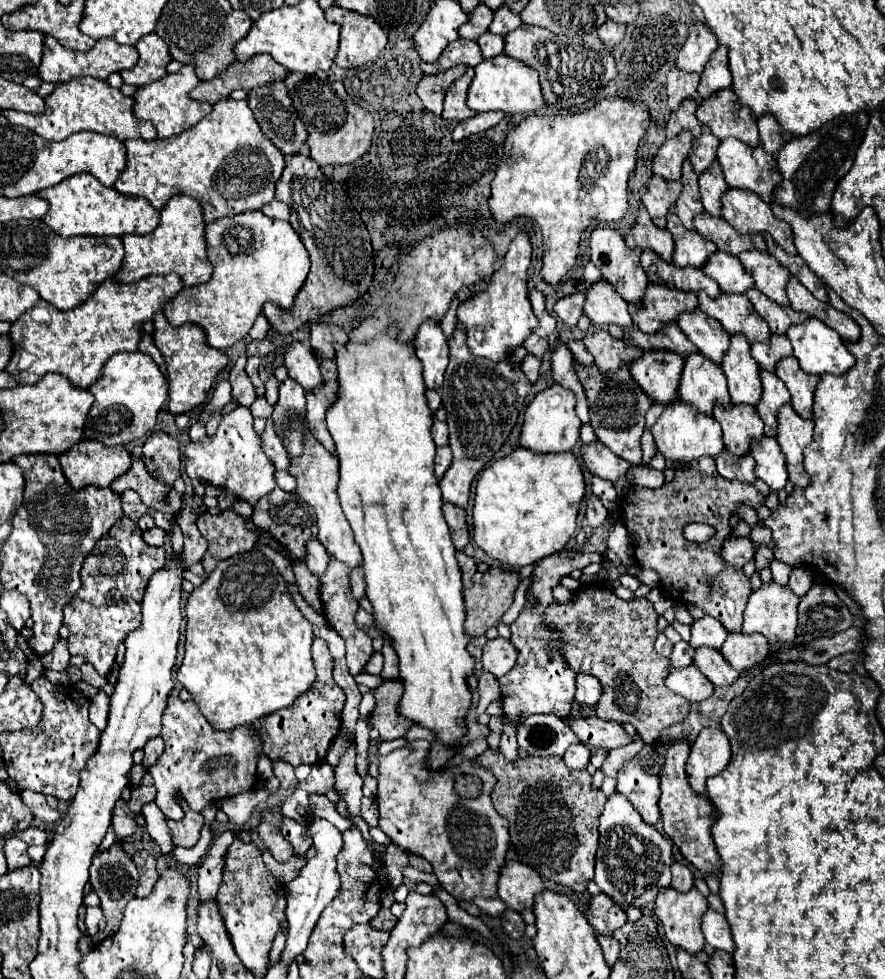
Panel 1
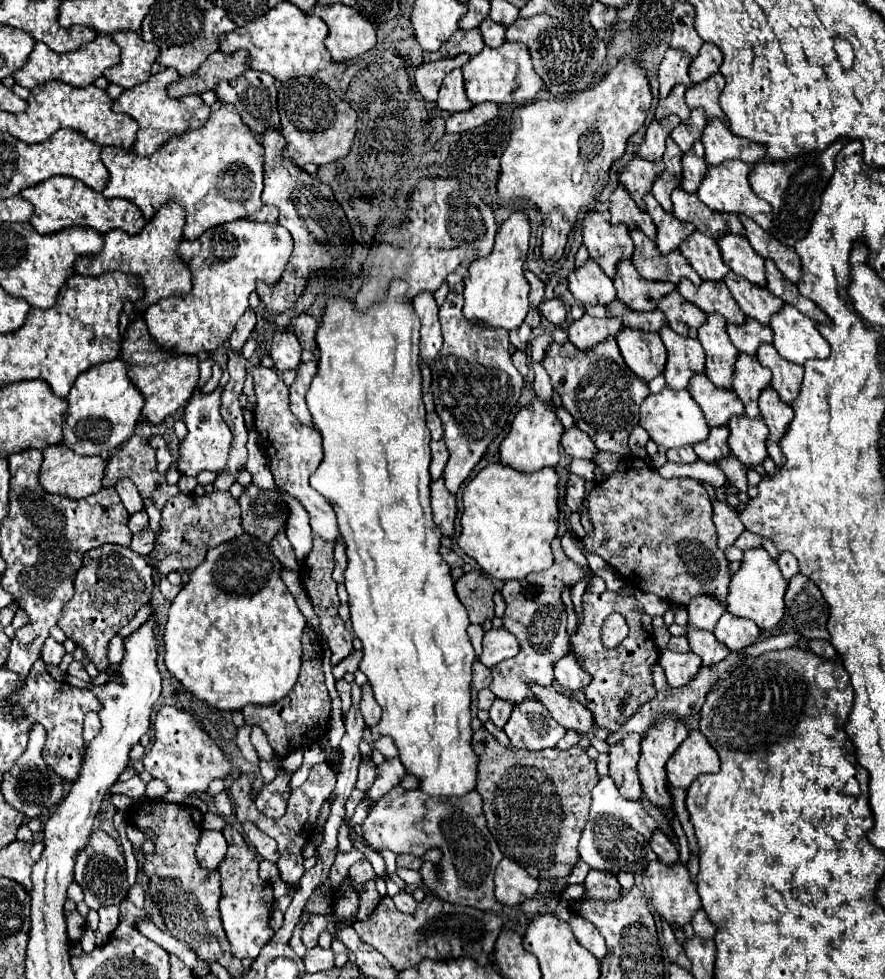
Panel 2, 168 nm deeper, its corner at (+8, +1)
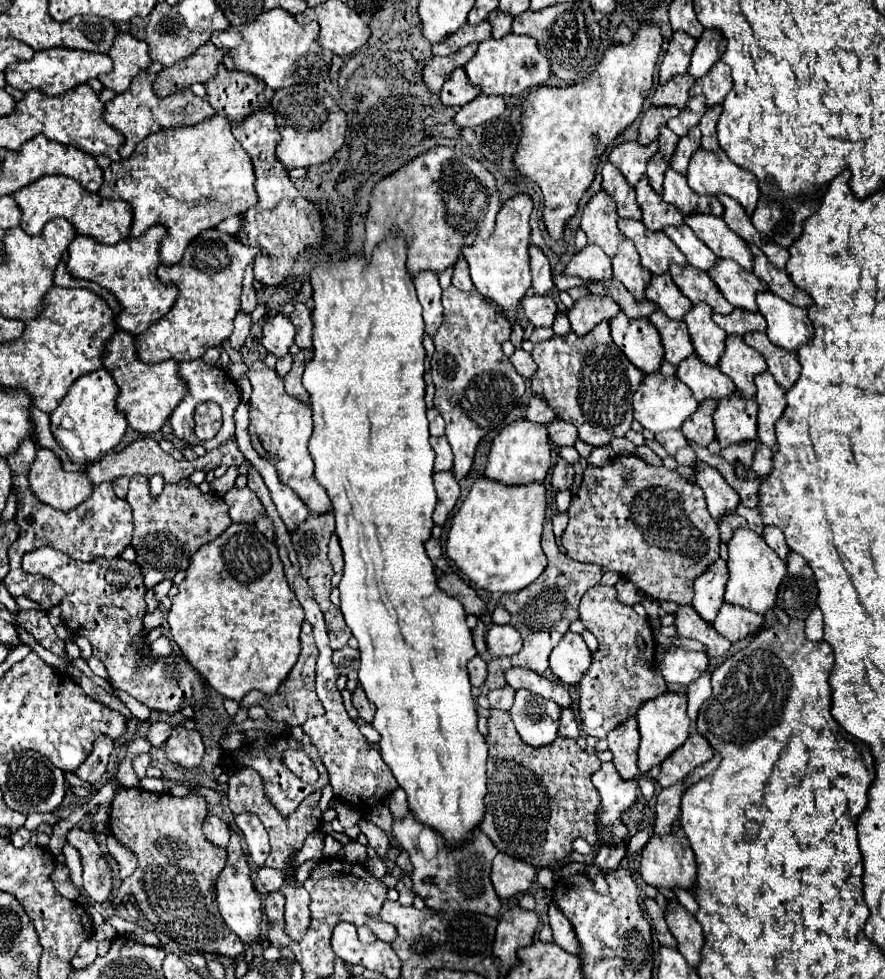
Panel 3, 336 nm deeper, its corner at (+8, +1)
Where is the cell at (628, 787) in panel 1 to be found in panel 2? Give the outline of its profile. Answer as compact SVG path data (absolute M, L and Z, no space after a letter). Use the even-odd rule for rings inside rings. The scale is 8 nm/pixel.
M628 733L628 735L624 735L622 741L612 745L610 753L608 753L610 755L610 777L616 781L620 793L628 799L642 799L642 785L640 785L640 779L636 773L636 761L640 757L640 741L642 741L640 733Z

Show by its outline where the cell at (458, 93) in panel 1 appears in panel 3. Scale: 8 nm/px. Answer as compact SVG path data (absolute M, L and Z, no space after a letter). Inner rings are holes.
M464 69L452 71L440 91L440 99L448 107L462 107L462 105L470 103L472 99L476 99L478 95L480 95L480 91L470 85Z

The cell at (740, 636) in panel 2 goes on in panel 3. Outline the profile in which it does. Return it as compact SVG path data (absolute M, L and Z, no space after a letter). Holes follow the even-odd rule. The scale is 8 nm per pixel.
M724 603L716 621L712 623L712 627L722 637L726 637L730 643L736 643L736 641L742 641L744 637L752 635L754 631L758 631L762 621L764 621L764 617L760 617L758 613Z

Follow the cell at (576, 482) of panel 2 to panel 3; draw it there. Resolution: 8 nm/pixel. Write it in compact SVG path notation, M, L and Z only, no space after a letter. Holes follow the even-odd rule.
M558 459L554 471L552 471L552 487L556 491L566 491L574 483L574 467L566 463L564 459Z

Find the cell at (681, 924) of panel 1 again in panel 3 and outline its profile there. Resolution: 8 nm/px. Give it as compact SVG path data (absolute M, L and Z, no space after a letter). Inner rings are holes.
M654 835L642 851L642 859L640 859L640 873L642 879L652 885L654 889L686 889L692 893L692 889L696 889L696 861L694 861L694 853L692 847L688 845L688 839L682 835L668 835L668 837L658 837Z

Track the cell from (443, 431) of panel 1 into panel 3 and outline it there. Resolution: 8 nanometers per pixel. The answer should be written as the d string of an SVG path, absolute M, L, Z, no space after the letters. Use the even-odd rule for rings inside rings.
M428 409L428 423L430 423L430 435L434 437L444 435L444 419L436 409Z

